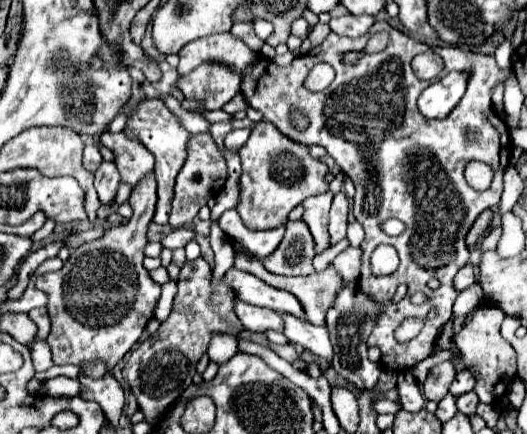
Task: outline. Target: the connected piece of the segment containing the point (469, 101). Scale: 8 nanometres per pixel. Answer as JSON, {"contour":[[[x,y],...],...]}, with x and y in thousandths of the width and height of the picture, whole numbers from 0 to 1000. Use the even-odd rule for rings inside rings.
{"contour":[[[723,48],[723,62],[715,67],[727,67],[742,81],[742,99],[727,118],[727,131],[689,127],[670,150],[658,150],[651,141],[651,127],[662,118],[689,118],[700,81],[662,90],[639,76],[624,76],[613,104],[594,108],[586,122],[556,136],[556,145],[541,154],[526,154],[495,122],[476,118],[442,76],[397,81],[343,113],[343,145],[336,154],[336,168],[343,177],[359,173],[385,145],[423,145],[435,159],[457,168],[457,214],[472,247],[495,256],[507,279],[526,288],[526,297],[533,297],[556,325],[617,339],[636,376],[655,394],[655,403],[666,408],[677,435],[670,454],[670,491],[693,528],[693,551],[685,560],[689,615],[681,652],[693,675],[700,675],[715,694],[731,694],[734,707],[715,744],[715,781],[708,781],[704,767],[696,781],[696,800],[719,800],[723,841],[734,855],[761,859],[787,846],[814,813],[822,813],[833,758],[852,740],[860,694],[867,689],[860,638],[867,620],[875,620],[890,597],[882,541],[894,528],[901,500],[920,482],[935,482],[951,459],[954,399],[966,380],[966,348],[958,334],[970,320],[958,279],[939,265],[932,219],[947,191],[958,191],[966,182],[970,159],[951,159],[932,127],[898,122],[890,113],[860,104],[806,104],[746,67],[734,48]],[[814,113],[837,127],[848,168],[894,164],[886,214],[844,274],[810,274],[791,247],[791,228],[814,200],[814,191],[787,182],[780,164],[780,136]],[[605,141],[624,145],[639,173],[617,210],[590,214],[575,200],[575,187]],[[548,247],[560,247],[586,274],[583,297],[567,302],[556,293]],[[882,293],[898,293],[905,311],[890,334],[879,325]],[[890,371],[920,371],[935,385],[939,408],[932,435],[901,440],[898,431],[890,431],[890,422],[882,422],[879,399],[882,376]],[[742,500],[753,500],[772,518],[765,541],[738,546],[723,528],[723,514]],[[723,560],[750,569],[761,592],[753,624],[734,638],[715,638],[704,629],[700,597],[708,574]],[[822,638],[837,652],[829,666],[818,666],[810,657]],[[761,652],[776,657],[776,666],[757,698],[746,698],[750,671]],[[791,671],[814,680],[803,703],[780,703],[776,694],[776,684]],[[818,707],[833,712],[825,735],[810,735],[810,717]],[[776,730],[803,735],[803,758],[787,781],[757,790],[750,781],[750,758]]]}

